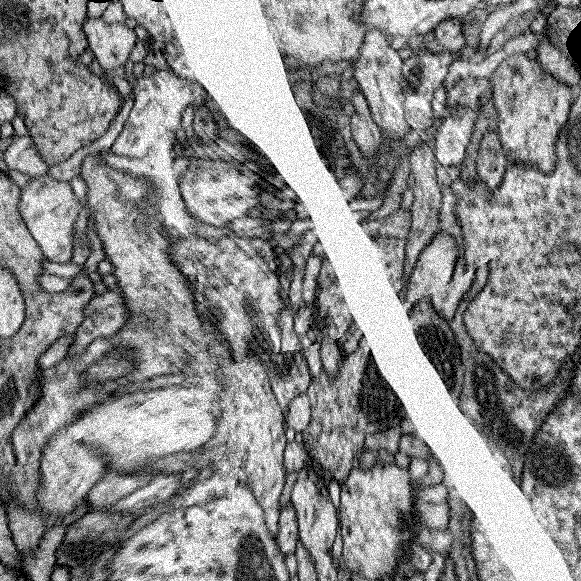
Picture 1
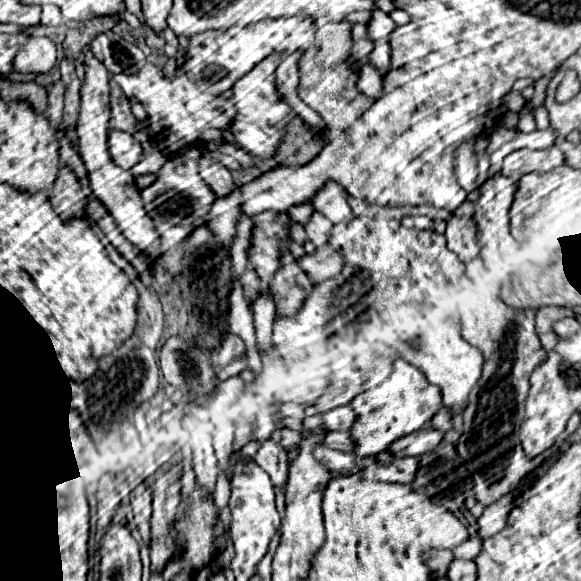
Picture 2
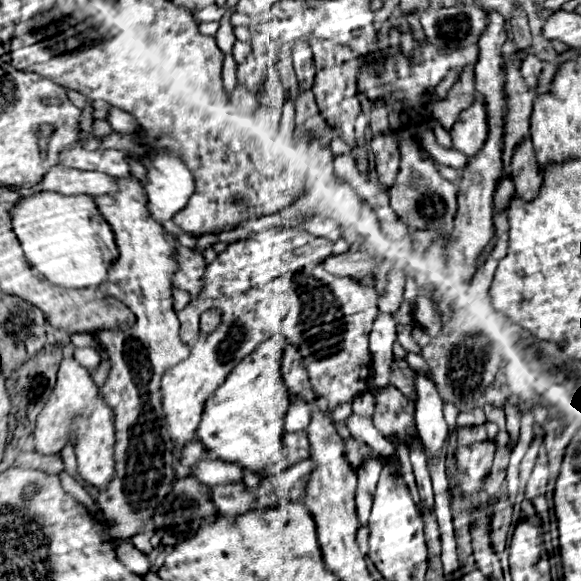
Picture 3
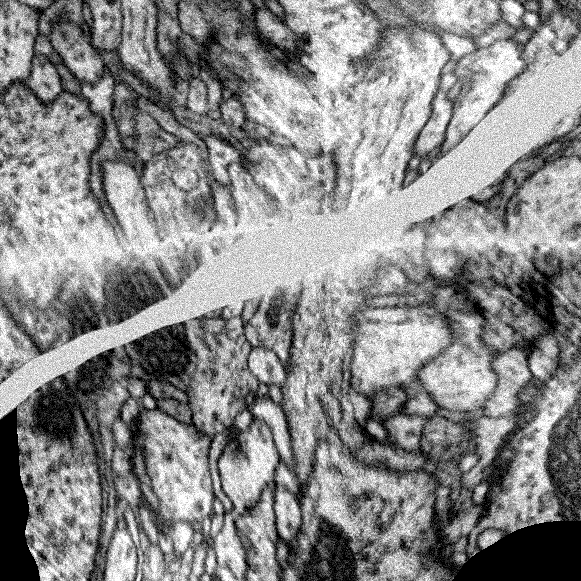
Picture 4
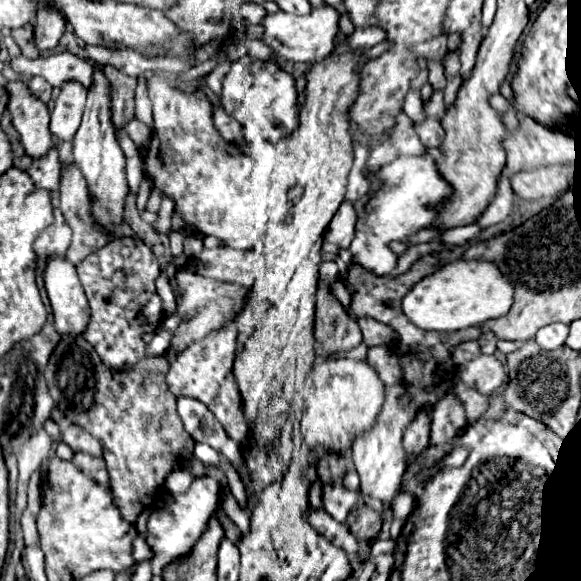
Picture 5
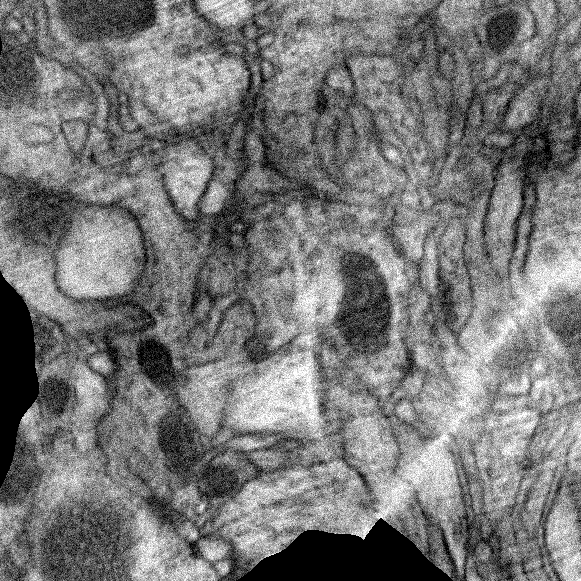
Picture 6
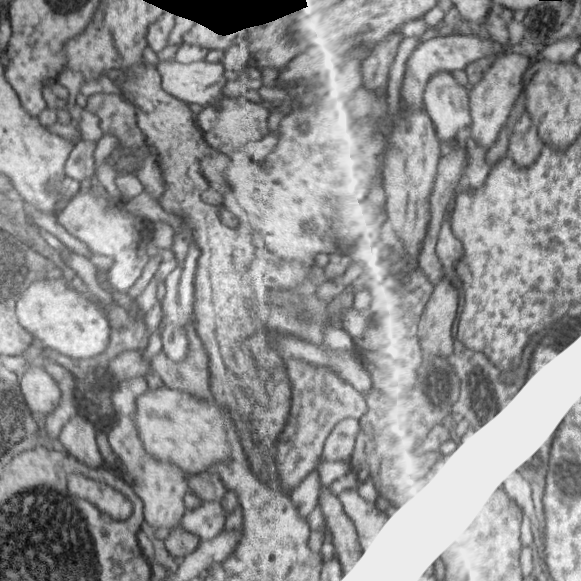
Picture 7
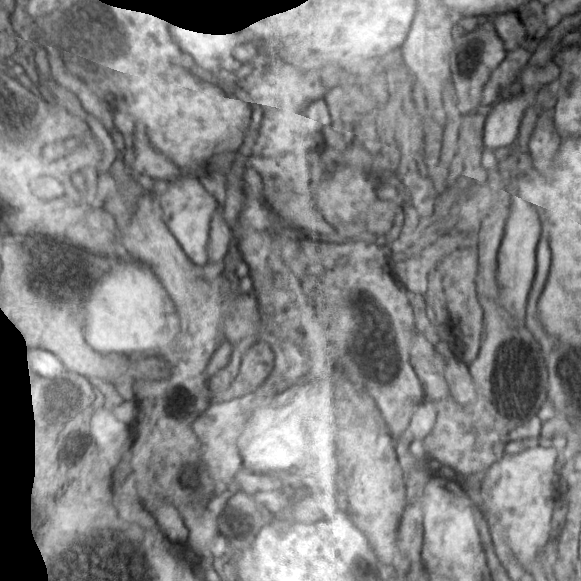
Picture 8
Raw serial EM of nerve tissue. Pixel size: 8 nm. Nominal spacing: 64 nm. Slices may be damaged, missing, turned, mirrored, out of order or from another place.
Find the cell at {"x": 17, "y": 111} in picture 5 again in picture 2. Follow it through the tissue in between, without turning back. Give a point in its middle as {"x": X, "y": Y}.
{"x": 125, "y": 150}

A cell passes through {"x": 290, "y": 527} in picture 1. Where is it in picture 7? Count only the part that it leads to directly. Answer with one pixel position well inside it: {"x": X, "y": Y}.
{"x": 332, "y": 576}

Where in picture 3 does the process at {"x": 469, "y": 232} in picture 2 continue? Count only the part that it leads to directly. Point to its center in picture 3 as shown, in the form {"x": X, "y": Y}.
{"x": 190, "y": 279}

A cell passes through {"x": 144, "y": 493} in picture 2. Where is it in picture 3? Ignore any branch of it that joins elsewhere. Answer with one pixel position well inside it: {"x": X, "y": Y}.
{"x": 499, "y": 525}

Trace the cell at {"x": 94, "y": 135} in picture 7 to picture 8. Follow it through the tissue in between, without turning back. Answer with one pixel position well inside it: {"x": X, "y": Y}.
{"x": 156, "y": 165}

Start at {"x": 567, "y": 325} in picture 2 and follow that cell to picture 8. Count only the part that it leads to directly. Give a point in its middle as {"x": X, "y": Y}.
{"x": 127, "y": 411}

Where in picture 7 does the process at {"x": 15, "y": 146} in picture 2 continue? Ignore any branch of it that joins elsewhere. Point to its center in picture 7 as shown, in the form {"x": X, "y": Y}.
{"x": 563, "y": 99}

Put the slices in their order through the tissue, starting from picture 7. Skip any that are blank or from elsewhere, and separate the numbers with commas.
7, 5, 4, 1, 8, 6, 3, 2

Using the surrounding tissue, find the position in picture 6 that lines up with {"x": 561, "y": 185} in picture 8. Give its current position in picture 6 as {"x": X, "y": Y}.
{"x": 572, "y": 169}

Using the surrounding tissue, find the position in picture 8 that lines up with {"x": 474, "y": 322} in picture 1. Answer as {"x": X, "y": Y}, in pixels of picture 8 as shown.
{"x": 546, "y": 317}

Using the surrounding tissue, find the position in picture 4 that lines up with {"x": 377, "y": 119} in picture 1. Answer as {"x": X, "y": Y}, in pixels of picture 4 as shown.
{"x": 153, "y": 32}

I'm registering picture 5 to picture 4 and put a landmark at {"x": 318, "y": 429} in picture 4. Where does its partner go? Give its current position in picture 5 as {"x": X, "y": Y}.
{"x": 265, "y": 488}

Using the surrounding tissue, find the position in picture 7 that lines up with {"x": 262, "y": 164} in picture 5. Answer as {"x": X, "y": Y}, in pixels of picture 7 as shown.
{"x": 244, "y": 173}

